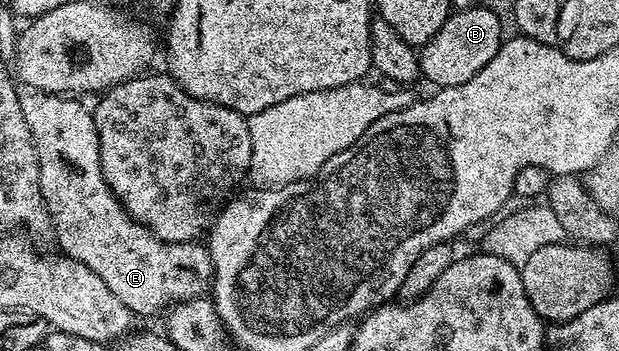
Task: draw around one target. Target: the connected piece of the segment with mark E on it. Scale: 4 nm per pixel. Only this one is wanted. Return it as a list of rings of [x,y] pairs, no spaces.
[[[25,89],[20,94],[20,107],[22,108],[22,116],[26,120],[26,124],[32,133],[32,145],[36,148],[38,156],[38,164],[40,165],[40,187],[42,188],[42,200],[46,204],[46,208],[50,214],[52,221],[52,232],[55,241],[60,241],[59,249],[68,257],[78,260],[82,264],[86,264],[86,268],[90,268],[90,272],[94,272],[94,276],[99,276],[106,283],[106,288],[110,288],[110,292],[114,292],[114,296],[118,296],[118,300],[122,300],[122,304],[126,304],[126,308],[130,308],[133,315],[140,314],[156,314],[160,309],[171,308],[178,302],[185,302],[191,298],[201,297],[209,289],[212,281],[212,261],[208,255],[207,245],[195,242],[167,242],[166,240],[158,240],[158,236],[154,236],[154,232],[150,232],[142,224],[138,224],[126,211],[124,206],[114,196],[114,192],[106,184],[106,180],[102,176],[102,168],[100,167],[100,149],[98,148],[98,132],[96,125],[92,119],[92,110],[84,107],[83,101],[77,100],[72,96],[61,96],[58,94],[44,94],[40,90]]]

